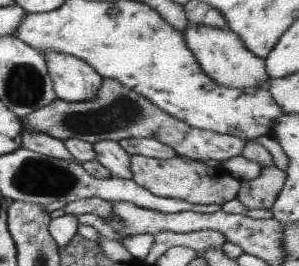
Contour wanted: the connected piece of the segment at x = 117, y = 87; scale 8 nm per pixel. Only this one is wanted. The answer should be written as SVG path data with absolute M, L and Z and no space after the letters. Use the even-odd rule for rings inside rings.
M105 78L95 94L88 100L65 101L55 98L41 109L36 109L21 117L23 128L33 132L44 133L55 139L80 139L89 143L101 140L120 139L128 137L147 137L157 139L170 145L179 156L186 155L193 160L215 159L223 162L241 155L246 140L229 134L222 134L206 129L194 128L180 119L171 117L161 108L153 105L140 93L127 89L121 82Z

